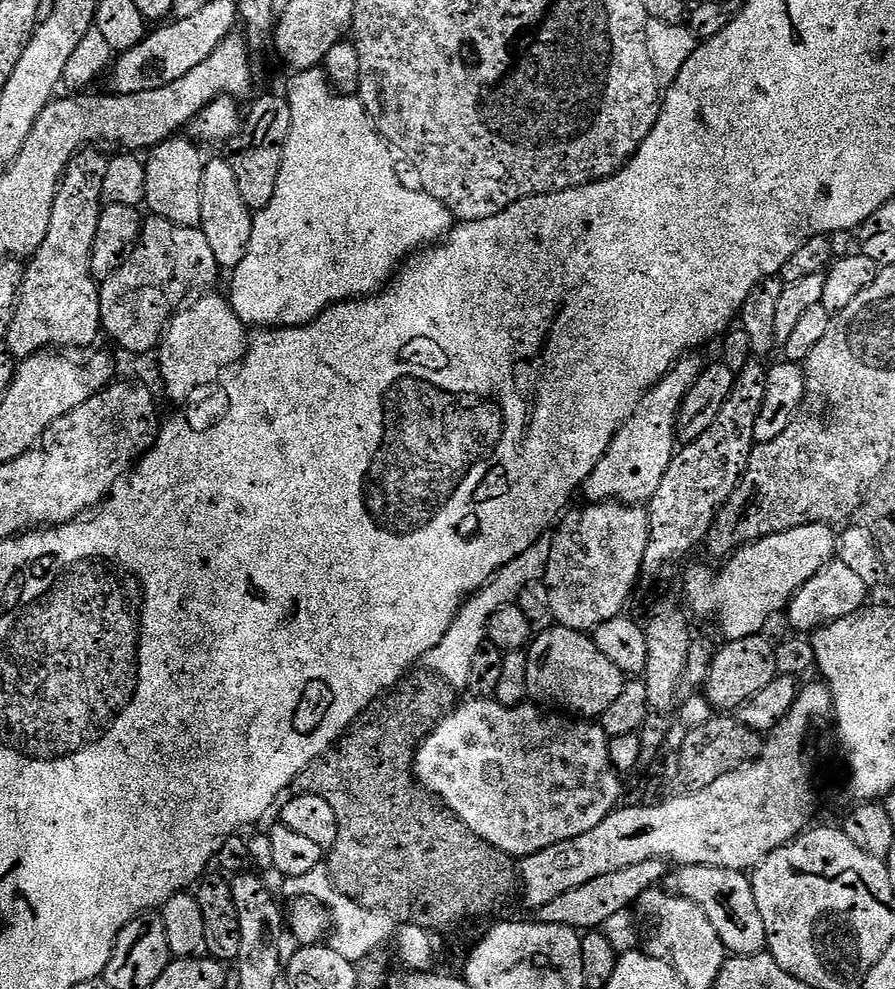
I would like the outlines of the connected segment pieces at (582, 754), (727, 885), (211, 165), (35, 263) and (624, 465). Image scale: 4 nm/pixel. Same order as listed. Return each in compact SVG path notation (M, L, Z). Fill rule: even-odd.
M492 698L468 700L462 704L453 707L432 732L425 736L420 746L432 750L436 782L444 782L448 790L462 792L462 776L466 776L466 796L470 798L458 798L456 816L474 835L490 846L513 858L532 856L535 852L544 851L570 838L578 838L578 834L586 834L586 830L594 830L594 826L598 826L598 822L605 820L609 812L621 803L622 791L618 777L608 776L604 780L604 788L600 785L604 767L610 764L610 737L599 723L581 722L560 714L551 716L543 712L548 711L543 707L505 708ZM438 760L444 762L444 772L440 772Z
M680 866L671 873L671 880L673 884L671 887L676 895L685 896L687 900L693 900L706 914L706 918L710 918L710 926L714 926L714 930L718 930L718 938L722 942L725 953L732 956L759 956L767 949L766 926L762 922L762 914L758 914L758 902L754 902L751 879L745 873L738 870L726 870L725 868Z
M209 159L202 170L202 214L199 229L206 234L206 242L210 242L210 250L214 250L214 258L221 269L231 270L242 262L246 254L246 246L252 233L253 209L242 202L242 190L238 190L238 182L234 178L234 170L230 170L227 159Z
M88 150L83 154L71 160L68 164L68 169L64 171L64 175L60 177L60 185L54 194L54 206L50 210L50 230L46 230L46 238L42 238L42 246L38 246L38 250L27 261L24 270L24 281L20 287L20 297L16 300L16 309L12 312L12 321L8 327L8 334L6 343L13 357L23 358L25 356L32 356L38 351L51 349L51 344L57 344L57 349L72 350L68 348L84 348L87 349L92 343L96 335L101 335L102 325L100 323L100 290L98 287L97 277L92 275L92 247L94 246L94 238L98 230L98 218L100 217L100 210L102 207L101 197L101 184L104 176L104 171L107 169L108 160L105 157L100 157L96 150Z
M689 354L670 369L658 383L648 391L647 397L640 401L631 416L610 442L606 454L598 462L598 466L591 472L586 481L586 489L597 501L604 502L609 498L619 498L624 502L631 502L640 506L648 502L658 486L662 476L674 455L674 433L677 416L687 392L699 378L702 363L696 354Z

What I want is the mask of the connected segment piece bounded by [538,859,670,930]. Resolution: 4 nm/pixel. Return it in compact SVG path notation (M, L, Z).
M647 860L630 868L602 875L584 886L576 887L539 907L539 921L544 924L566 925L577 930L594 930L602 926L616 912L629 909L649 888L655 887L669 875L669 865L663 860Z

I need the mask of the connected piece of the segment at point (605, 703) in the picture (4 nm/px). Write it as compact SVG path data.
M551 626L540 637L537 635L532 647L544 652L544 657L530 649L528 658L528 691L529 697L540 695L543 703L557 704L559 711L571 714L576 718L600 718L608 707L613 706L620 698L626 683L626 676L620 672L614 662L610 662L599 650L591 635L575 632L569 628Z

